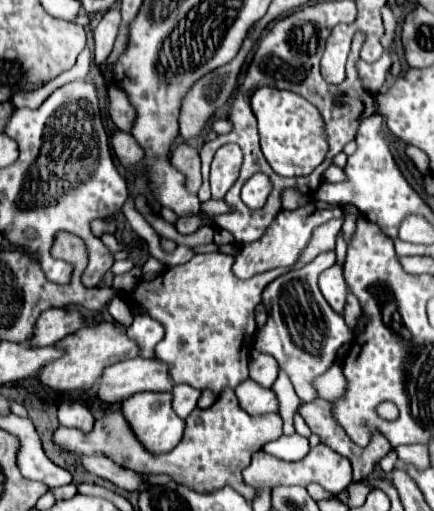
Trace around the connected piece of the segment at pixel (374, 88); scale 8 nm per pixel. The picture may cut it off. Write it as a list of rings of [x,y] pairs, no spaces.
[[[395,43],[391,45],[391,51],[385,51],[377,63],[365,65],[365,63],[359,59],[359,63],[357,63],[359,77],[361,77],[361,81],[363,81],[363,87],[365,87],[369,93],[377,95],[379,89],[385,85],[385,79],[387,79],[387,75],[389,75],[391,63],[393,63],[393,55],[397,55],[397,45],[395,45]]]

